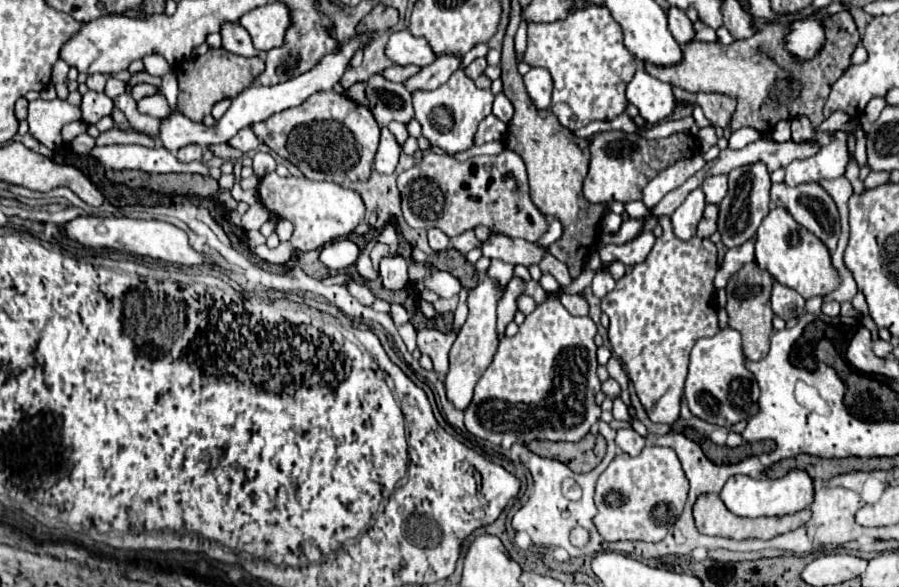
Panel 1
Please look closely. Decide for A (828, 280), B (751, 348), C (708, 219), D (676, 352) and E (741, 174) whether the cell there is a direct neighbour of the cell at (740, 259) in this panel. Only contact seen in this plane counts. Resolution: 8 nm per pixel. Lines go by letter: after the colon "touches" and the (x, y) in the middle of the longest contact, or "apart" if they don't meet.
A: touches (755, 249)
B: touches (736, 271)
C: apart
D: touches (713, 282)
E: touches (742, 243)

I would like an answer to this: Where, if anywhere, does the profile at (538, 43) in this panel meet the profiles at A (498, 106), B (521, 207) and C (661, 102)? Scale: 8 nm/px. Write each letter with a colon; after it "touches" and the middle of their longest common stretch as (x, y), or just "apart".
A: apart
B: apart
C: touches (629, 82)

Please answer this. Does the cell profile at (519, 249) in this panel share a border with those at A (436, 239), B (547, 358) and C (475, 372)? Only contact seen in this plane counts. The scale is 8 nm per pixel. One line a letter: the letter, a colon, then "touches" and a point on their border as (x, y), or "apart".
A: apart
B: apart
C: touches (503, 261)

